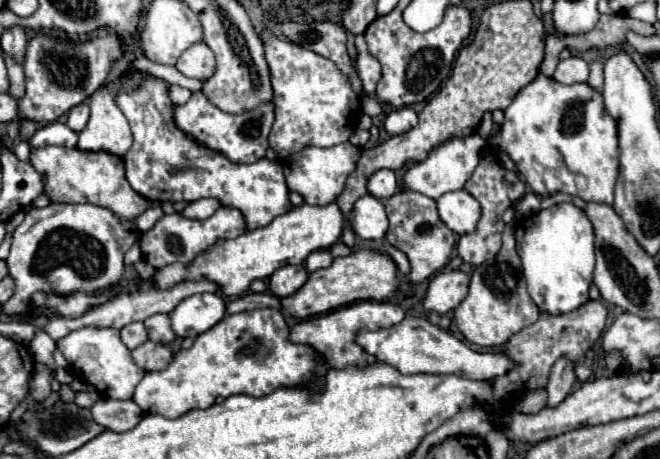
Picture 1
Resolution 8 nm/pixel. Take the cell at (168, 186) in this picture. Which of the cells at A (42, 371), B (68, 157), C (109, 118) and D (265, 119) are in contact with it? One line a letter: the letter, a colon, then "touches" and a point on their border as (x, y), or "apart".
A: apart
B: touches (129, 183)
C: touches (123, 112)
D: touches (207, 146)

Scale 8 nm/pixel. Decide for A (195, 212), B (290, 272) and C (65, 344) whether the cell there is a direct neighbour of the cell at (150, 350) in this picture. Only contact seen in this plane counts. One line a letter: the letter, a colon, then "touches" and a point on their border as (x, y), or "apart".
A: apart
B: apart
C: touches (135, 362)

